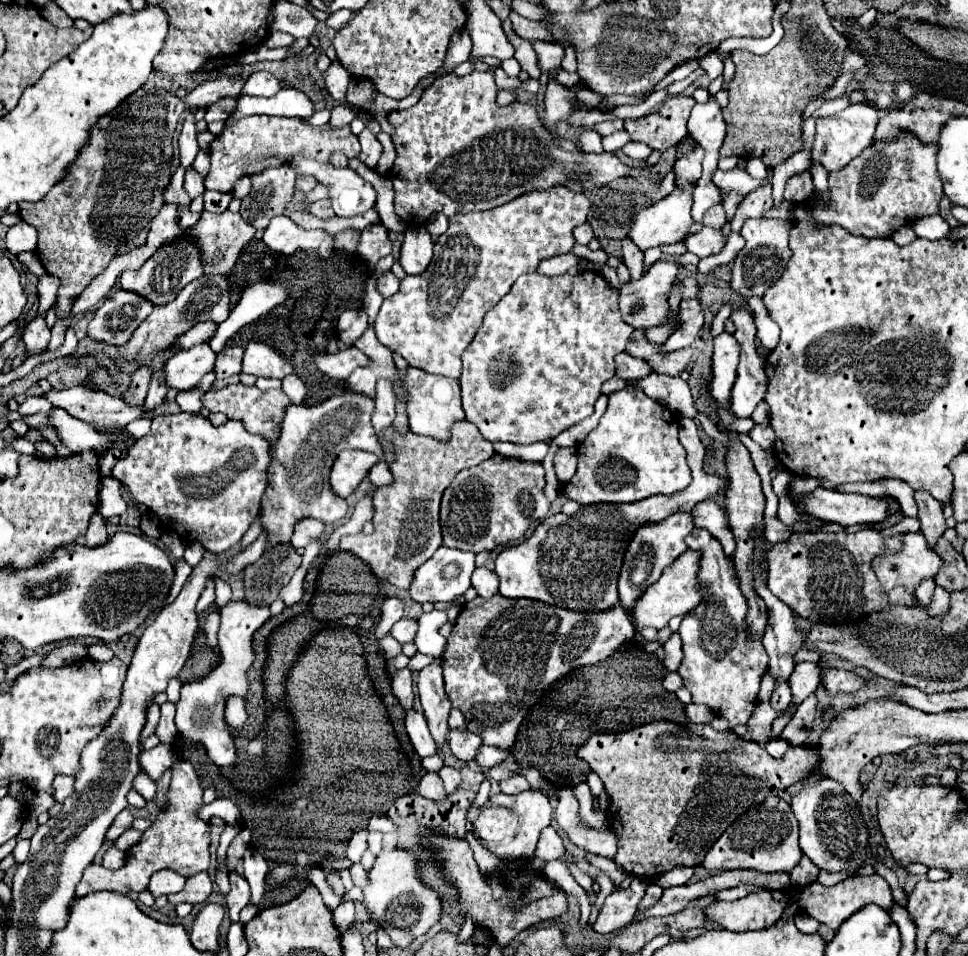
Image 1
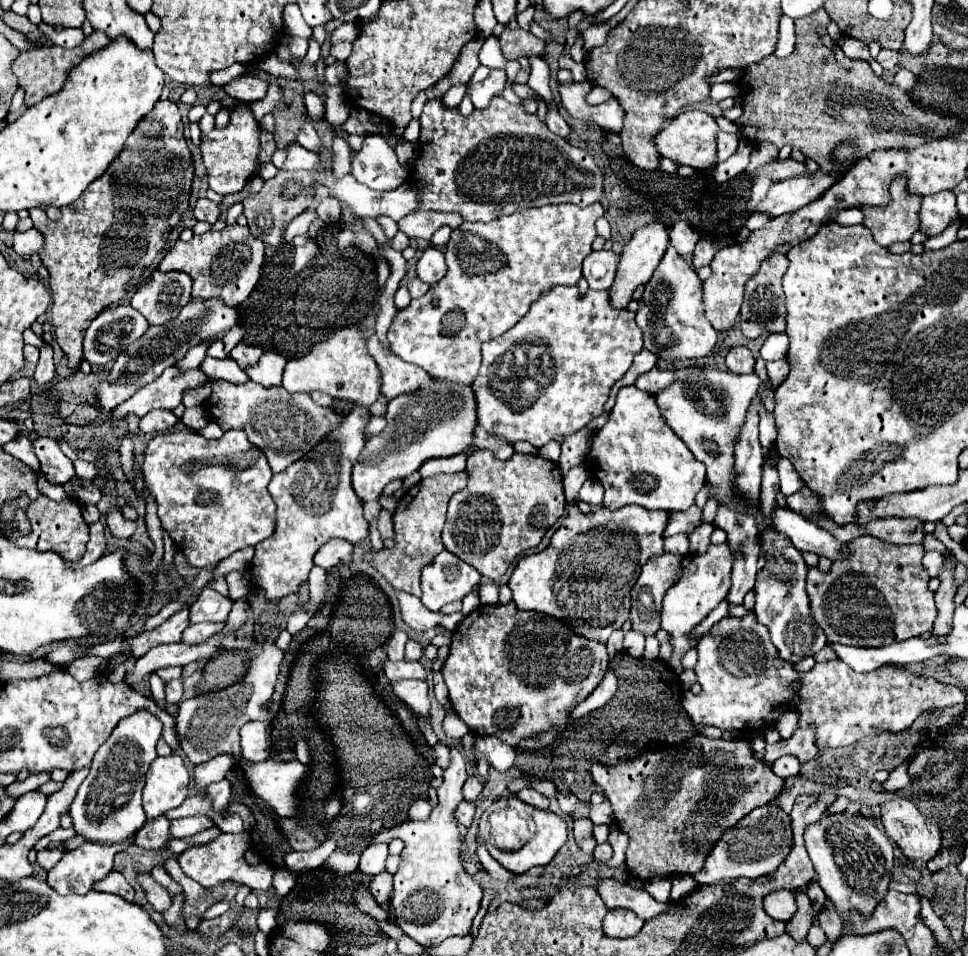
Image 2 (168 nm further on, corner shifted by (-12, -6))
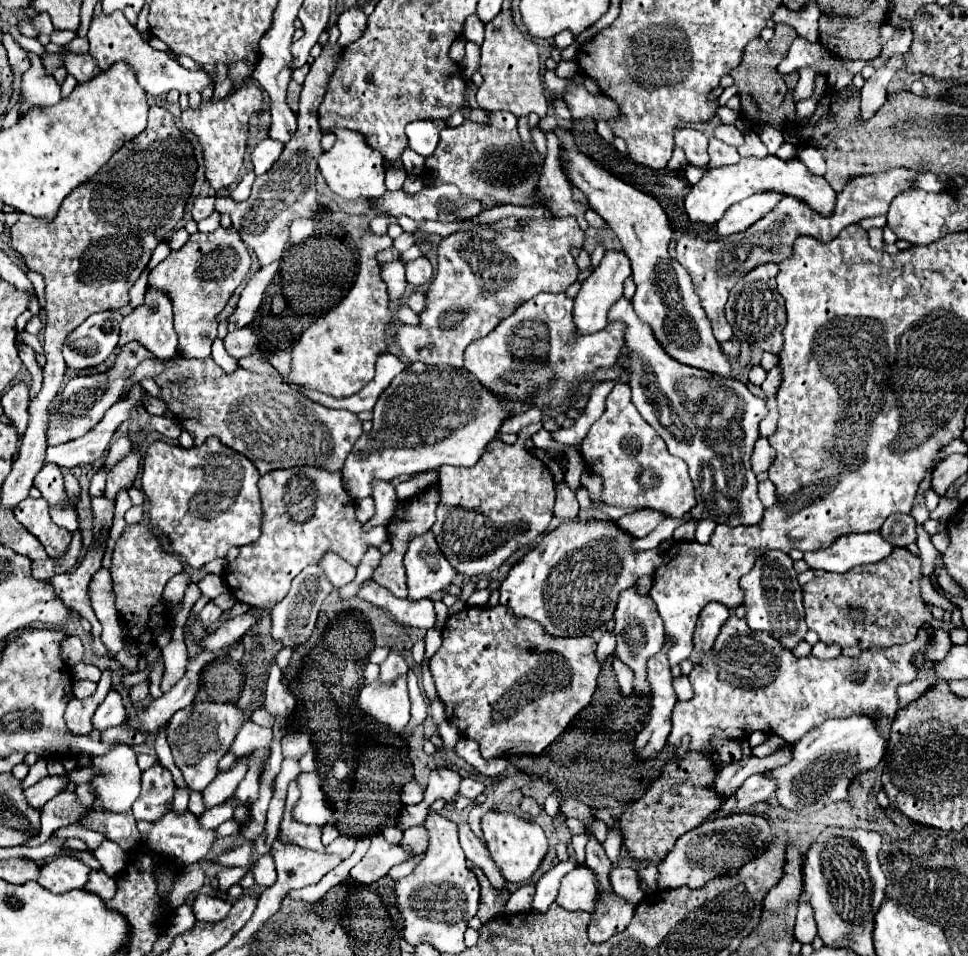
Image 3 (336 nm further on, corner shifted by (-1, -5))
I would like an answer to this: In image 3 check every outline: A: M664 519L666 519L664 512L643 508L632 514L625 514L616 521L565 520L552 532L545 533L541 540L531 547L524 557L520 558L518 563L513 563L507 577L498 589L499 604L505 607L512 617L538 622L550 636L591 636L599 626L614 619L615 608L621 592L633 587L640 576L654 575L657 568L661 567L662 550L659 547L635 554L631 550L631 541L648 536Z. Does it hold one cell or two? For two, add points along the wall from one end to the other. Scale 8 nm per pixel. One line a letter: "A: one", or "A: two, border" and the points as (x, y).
A: two, border (615, 521), (614, 523), (618, 527), (633, 538)

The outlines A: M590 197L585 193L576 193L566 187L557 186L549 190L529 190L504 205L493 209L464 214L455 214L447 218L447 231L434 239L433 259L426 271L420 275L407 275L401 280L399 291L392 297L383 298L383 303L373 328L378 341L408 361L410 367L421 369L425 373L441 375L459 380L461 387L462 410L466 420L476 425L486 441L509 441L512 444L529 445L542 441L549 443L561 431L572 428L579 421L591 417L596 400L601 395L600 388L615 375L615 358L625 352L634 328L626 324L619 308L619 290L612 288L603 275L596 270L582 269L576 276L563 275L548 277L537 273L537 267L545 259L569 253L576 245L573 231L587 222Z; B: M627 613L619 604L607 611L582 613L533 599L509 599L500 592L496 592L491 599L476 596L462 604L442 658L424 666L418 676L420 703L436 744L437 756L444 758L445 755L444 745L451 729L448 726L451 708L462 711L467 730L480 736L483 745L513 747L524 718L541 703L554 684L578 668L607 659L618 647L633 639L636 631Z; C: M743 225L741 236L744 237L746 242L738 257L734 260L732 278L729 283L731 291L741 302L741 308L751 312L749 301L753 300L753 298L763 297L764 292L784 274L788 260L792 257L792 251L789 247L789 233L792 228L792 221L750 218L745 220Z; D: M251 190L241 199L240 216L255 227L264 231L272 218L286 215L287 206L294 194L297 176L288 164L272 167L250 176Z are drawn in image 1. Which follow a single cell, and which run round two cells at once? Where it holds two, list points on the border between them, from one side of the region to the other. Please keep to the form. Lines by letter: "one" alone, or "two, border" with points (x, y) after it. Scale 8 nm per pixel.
A: two, border (536, 272), (522, 274), (484, 315), (479, 327), (460, 356), (462, 366), (459, 380)
B: two, border (440, 659), (443, 685), (451, 707)
C: one
D: one

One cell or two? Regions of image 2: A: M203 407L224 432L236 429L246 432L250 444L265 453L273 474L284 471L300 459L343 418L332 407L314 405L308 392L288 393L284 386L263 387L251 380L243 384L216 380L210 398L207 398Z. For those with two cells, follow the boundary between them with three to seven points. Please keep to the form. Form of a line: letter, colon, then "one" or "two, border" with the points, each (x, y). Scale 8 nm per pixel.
A: one

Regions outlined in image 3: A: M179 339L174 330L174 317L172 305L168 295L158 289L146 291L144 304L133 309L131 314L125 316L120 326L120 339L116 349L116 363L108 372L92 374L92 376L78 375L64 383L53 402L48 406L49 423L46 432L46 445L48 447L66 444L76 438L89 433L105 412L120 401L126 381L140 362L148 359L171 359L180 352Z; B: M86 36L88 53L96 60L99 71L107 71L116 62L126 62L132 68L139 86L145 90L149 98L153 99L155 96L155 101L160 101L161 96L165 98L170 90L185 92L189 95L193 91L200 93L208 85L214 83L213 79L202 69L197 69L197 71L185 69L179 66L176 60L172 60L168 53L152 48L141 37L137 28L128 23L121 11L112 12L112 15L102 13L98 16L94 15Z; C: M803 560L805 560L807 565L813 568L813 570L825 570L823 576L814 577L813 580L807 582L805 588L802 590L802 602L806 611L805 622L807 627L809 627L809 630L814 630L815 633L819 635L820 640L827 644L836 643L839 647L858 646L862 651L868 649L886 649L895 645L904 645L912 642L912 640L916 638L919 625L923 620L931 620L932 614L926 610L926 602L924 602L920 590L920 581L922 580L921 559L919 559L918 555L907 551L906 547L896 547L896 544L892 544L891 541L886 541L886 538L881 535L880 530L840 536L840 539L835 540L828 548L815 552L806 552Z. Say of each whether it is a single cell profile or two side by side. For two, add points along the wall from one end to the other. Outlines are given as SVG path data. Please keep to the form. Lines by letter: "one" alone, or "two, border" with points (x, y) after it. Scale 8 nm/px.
A: two, border (117, 348), (124, 346), (131, 340), (137, 340), (154, 357)
B: one
C: two, border (896, 547), (878, 562), (854, 565), (843, 573), (825, 572)

